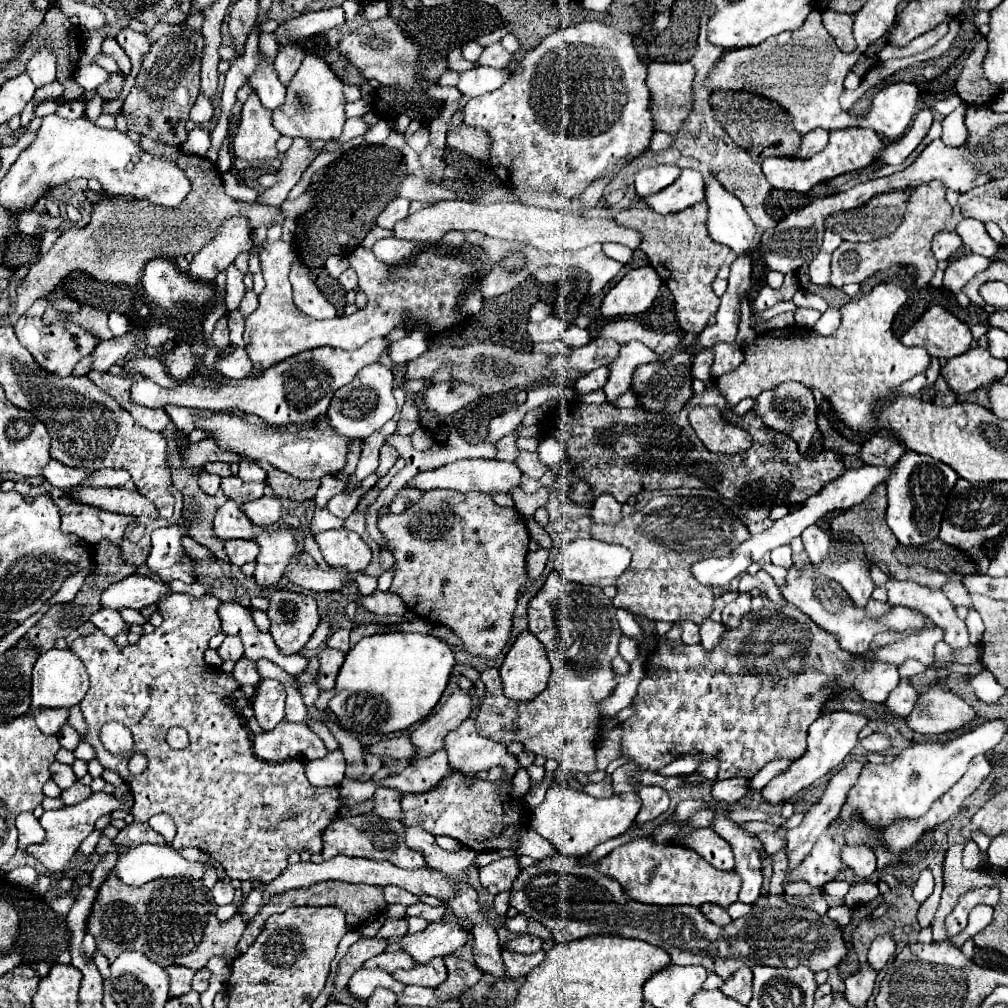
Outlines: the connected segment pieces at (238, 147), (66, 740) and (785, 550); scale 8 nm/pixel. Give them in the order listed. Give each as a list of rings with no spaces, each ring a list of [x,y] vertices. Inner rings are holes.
[[[252,92],[244,102],[238,130],[232,138],[232,152],[244,160],[276,158],[276,140],[280,132],[272,126],[272,112],[260,104],[260,98]]]
[[[66,724],[66,726],[62,728],[62,734],[60,734],[60,746],[66,748],[66,750],[74,750],[74,748],[78,746],[78,742],[80,742],[78,732],[76,732],[70,724]]]
[[[790,546],[774,548],[774,550],[770,552],[770,560],[772,560],[772,564],[776,564],[776,566],[790,568],[790,566],[792,566],[792,550],[790,550]]]

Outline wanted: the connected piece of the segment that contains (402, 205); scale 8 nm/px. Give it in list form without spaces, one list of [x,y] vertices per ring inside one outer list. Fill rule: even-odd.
[[[394,198],[392,204],[388,204],[388,208],[378,216],[378,226],[392,230],[396,222],[408,216],[408,208],[410,208],[410,202],[406,198]]]

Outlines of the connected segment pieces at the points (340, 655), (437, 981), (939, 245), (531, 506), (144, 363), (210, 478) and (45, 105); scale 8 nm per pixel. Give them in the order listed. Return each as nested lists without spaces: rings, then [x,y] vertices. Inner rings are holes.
[[[324,648],[320,652],[320,668],[318,668],[318,678],[316,684],[320,690],[332,690],[336,684],[336,676],[344,664],[346,652]]]
[[[436,958],[428,964],[418,964],[412,970],[394,970],[392,976],[396,980],[400,980],[402,984],[416,984],[416,986],[424,986],[424,988],[436,988],[446,980],[446,968],[444,968],[444,960]]]
[[[938,232],[932,240],[932,252],[936,256],[936,260],[950,260],[952,254],[960,248],[960,236],[956,236],[956,232]]]
[[[516,488],[512,492],[512,498],[516,502],[516,510],[526,518],[530,520],[536,512],[536,508],[544,506],[547,503],[549,498],[549,490],[547,488],[541,488],[540,493],[535,494],[524,494],[520,488]]]
[[[154,358],[154,360],[128,360],[126,364],[132,364],[132,368],[140,370],[140,374],[154,380],[158,386],[170,386],[170,388],[178,386],[178,380],[174,380],[172,376],[168,380],[166,366],[164,366],[164,362],[160,358]]]
[[[202,472],[198,477],[198,485],[206,494],[214,496],[220,488],[220,476]]]
[[[48,100],[48,102],[42,102],[42,104],[38,104],[34,116],[44,118],[44,116],[48,116],[48,114],[54,114],[54,112],[60,108],[60,104],[62,104],[62,100]]]

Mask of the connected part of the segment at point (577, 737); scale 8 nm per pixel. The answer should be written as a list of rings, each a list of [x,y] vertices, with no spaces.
[[[552,570],[542,590],[536,594],[536,598],[530,602],[530,608],[528,608],[528,630],[544,644],[548,658],[552,662],[552,674],[550,674],[548,688],[532,702],[514,704],[502,692],[498,670],[496,668],[484,670],[482,682],[486,684],[486,694],[484,694],[484,706],[476,716],[476,732],[500,744],[520,742],[524,750],[530,754],[554,758],[560,766],[564,766],[572,774],[574,780],[578,774],[594,772],[596,770],[596,742],[600,742],[598,726],[604,718],[600,704],[608,696],[612,696],[616,688],[612,660],[618,654],[620,636],[622,636],[618,622],[612,618],[612,608],[614,608],[612,600],[606,598],[598,586],[580,586],[580,584],[568,582],[556,570]]]

